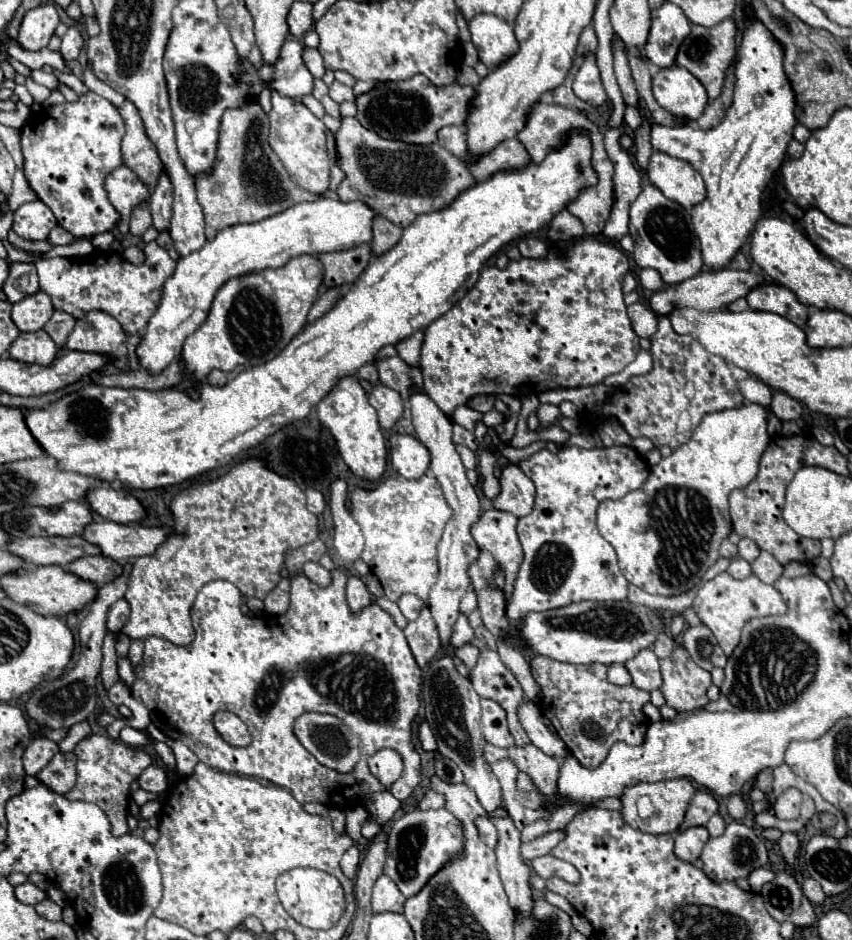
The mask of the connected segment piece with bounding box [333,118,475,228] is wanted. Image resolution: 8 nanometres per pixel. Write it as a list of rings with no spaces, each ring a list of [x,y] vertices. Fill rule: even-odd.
[[[341,118],[341,128],[333,134],[337,146],[337,166],[345,172],[337,188],[343,202],[363,200],[379,216],[391,220],[395,226],[409,226],[419,214],[447,206],[463,186],[471,186],[475,178],[459,158],[443,150],[439,144],[415,146],[399,140],[387,140],[365,128],[357,118]]]

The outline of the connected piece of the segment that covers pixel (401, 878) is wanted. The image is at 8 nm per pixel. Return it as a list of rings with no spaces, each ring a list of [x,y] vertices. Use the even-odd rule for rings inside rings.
[[[417,810],[403,814],[389,832],[387,862],[383,874],[389,876],[405,898],[415,896],[453,858],[461,858],[465,848],[463,824],[447,810]]]

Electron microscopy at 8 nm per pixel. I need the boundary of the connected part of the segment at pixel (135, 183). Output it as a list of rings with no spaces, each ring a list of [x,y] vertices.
[[[125,164],[113,170],[105,180],[105,190],[109,194],[111,204],[119,210],[121,220],[117,224],[121,234],[129,232],[129,214],[135,206],[149,200],[149,188],[139,180],[139,176],[129,170]]]

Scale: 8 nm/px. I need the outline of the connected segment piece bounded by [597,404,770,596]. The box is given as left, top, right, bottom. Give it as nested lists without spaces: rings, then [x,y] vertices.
[[[745,404],[721,412],[705,414],[691,440],[673,450],[671,456],[651,466],[647,484],[629,492],[621,500],[603,500],[597,508],[597,528],[601,536],[615,548],[619,568],[627,582],[649,594],[675,596],[691,590],[701,582],[703,574],[717,562],[719,544],[731,532],[727,498],[735,488],[745,488],[757,474],[759,460],[770,442],[767,431],[769,408],[761,404]]]

